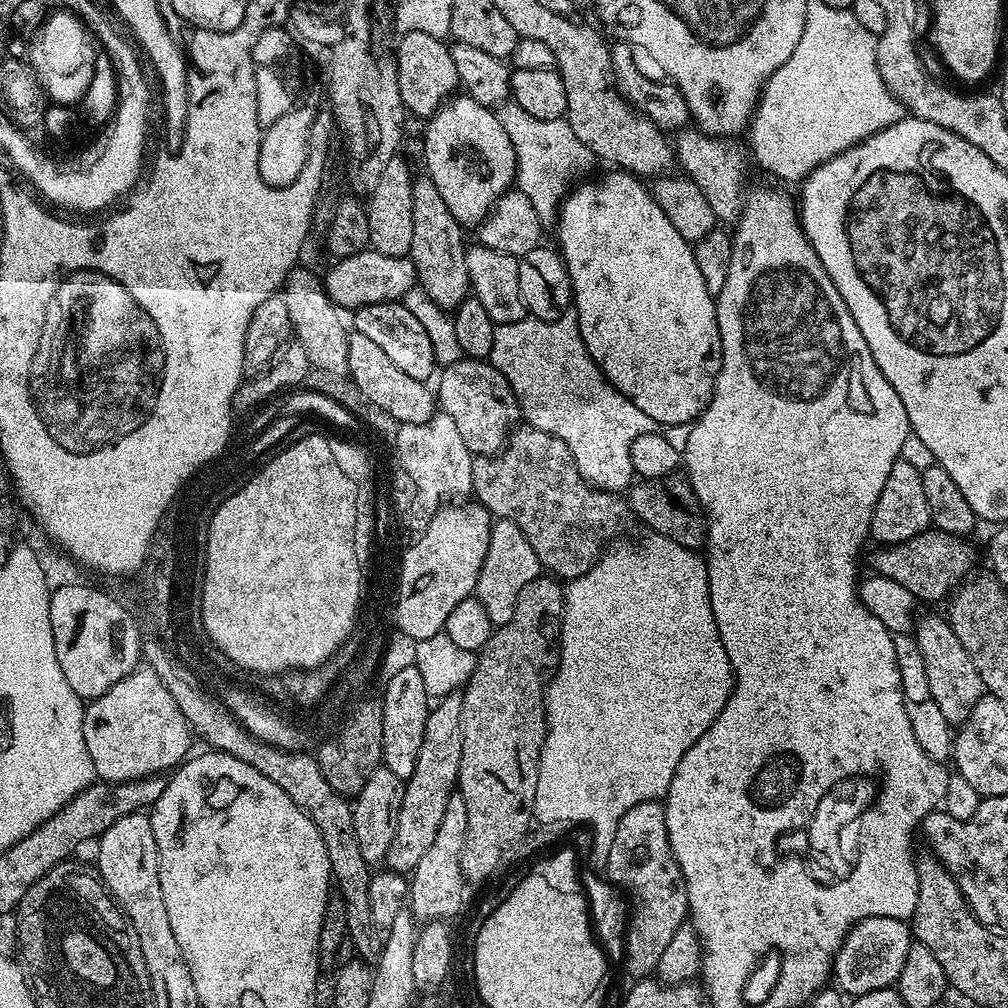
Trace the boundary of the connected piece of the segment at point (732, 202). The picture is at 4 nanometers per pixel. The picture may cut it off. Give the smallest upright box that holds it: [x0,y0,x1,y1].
[674,126,750,226]

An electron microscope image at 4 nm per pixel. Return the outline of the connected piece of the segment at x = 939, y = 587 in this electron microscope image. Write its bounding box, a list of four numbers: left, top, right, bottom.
[871,530,976,601]

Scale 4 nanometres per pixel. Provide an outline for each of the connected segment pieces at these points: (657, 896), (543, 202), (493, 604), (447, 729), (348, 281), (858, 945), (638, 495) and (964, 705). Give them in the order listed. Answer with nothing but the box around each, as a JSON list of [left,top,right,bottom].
[[606,801,689,978],[496,100,596,229],[475,519,542,626],[383,694,463,874],[322,250,417,310],[835,916,914,998],[626,475,706,550],[914,615,986,726]]

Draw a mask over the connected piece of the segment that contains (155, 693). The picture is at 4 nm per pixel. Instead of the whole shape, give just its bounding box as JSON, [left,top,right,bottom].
[82,666,194,784]

